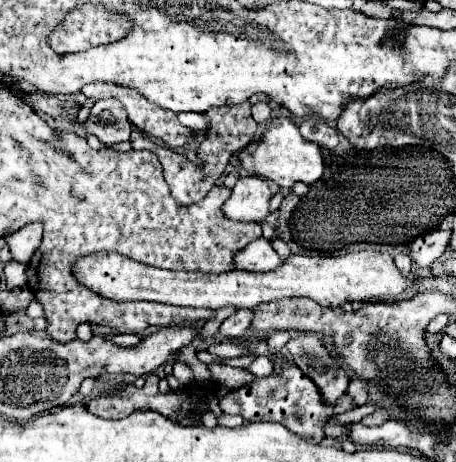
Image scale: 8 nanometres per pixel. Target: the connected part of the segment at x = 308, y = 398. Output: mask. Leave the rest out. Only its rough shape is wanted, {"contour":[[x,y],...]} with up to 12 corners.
{"contour":[[272,354],[274,372],[230,390],[220,408],[262,418],[318,444],[324,424],[356,402],[326,404],[318,386]]}

